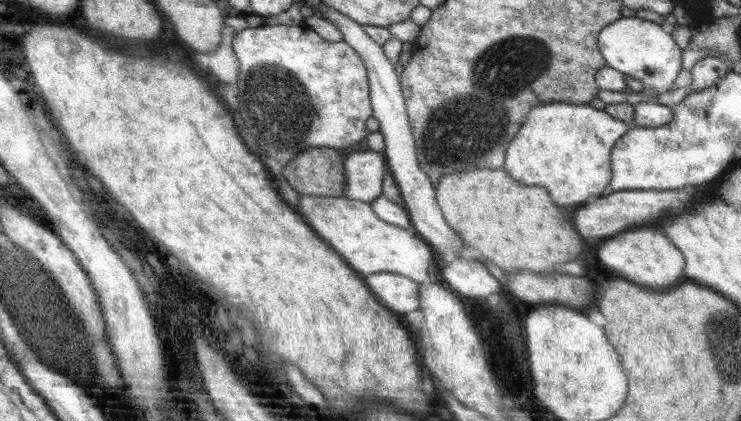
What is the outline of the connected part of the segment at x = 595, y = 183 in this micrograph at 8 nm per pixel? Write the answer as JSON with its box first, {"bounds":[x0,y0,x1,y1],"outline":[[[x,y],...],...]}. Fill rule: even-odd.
{"bounds":[503,101,629,205],"outline":[[[552,101],[538,105],[530,112],[526,128],[509,144],[503,169],[526,186],[546,188],[558,205],[584,205],[590,196],[600,197],[613,180],[613,148],[629,129],[625,121],[587,104]]]}

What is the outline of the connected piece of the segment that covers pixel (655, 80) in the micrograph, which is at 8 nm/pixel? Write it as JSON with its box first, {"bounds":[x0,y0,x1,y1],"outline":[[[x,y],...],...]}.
{"bounds":[597,17,682,93],"outline":[[[622,17],[616,23],[604,27],[597,39],[607,66],[640,80],[643,86],[658,93],[667,93],[674,86],[682,70],[682,50],[672,36],[662,30],[662,25],[638,17]]]}

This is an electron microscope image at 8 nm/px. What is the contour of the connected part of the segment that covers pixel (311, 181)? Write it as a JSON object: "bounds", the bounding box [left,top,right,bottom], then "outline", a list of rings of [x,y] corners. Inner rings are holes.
{"bounds":[281,147,346,196],"outline":[[[328,147],[305,148],[286,163],[281,174],[300,194],[308,196],[345,196],[346,168],[340,150]]]}

